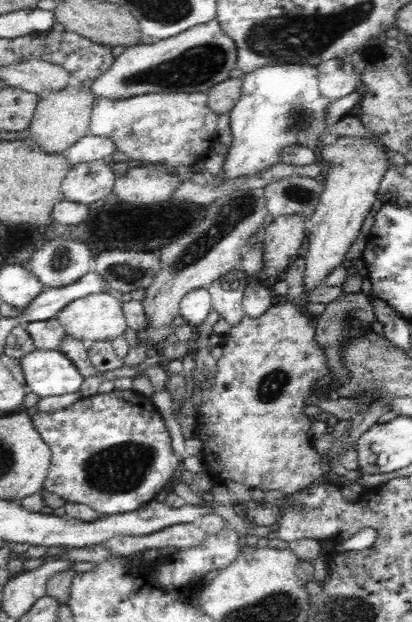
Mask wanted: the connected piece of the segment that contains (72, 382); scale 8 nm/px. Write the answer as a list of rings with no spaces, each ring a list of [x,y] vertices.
[[[35,349],[20,358],[25,385],[39,398],[77,392],[85,380],[75,364],[60,349]]]

